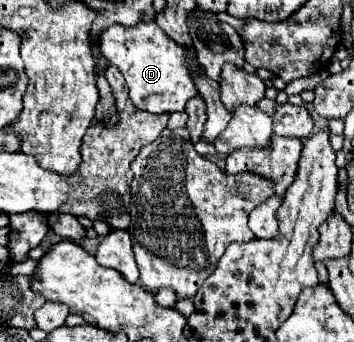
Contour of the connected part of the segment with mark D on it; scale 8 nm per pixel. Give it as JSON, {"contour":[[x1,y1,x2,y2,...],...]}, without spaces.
{"contour":[[153,21,139,23,139,27,111,25,101,33,99,49,103,57,123,73,129,97,137,109,157,115,183,111,185,103,199,93,187,67,187,49,179,47,179,43,171,43]]}

